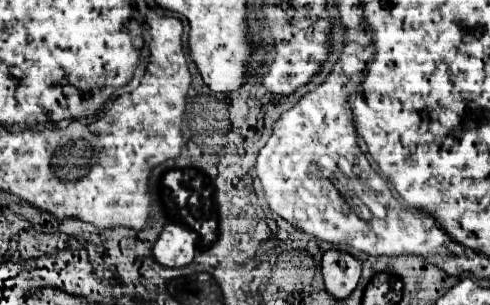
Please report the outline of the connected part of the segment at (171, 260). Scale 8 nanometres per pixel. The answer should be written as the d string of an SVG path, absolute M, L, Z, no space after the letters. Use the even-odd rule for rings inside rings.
M165 224L153 244L153 256L163 266L179 268L193 262L195 250L179 248L179 224Z

